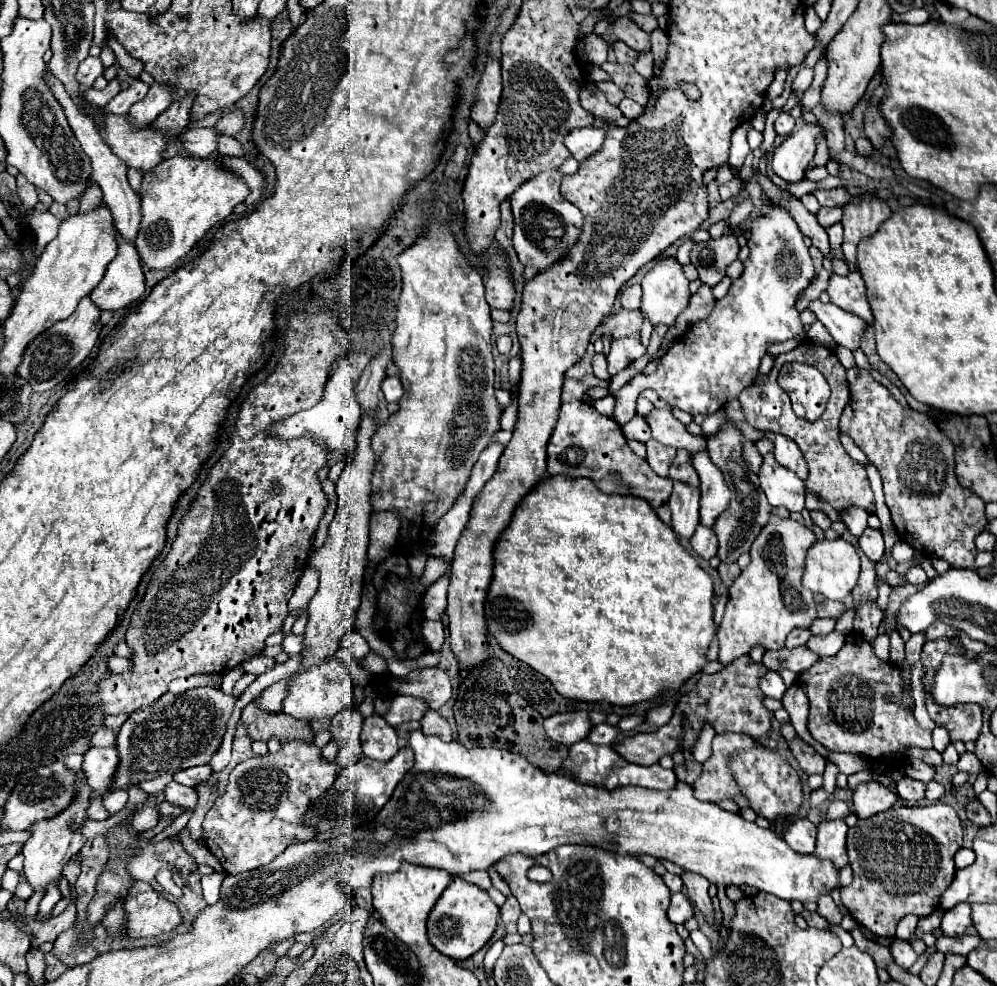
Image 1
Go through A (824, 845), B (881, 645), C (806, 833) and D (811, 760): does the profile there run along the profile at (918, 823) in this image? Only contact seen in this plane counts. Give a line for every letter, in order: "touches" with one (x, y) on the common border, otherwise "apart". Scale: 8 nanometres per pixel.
A: touches (846, 846)
B: apart
C: apart
D: apart

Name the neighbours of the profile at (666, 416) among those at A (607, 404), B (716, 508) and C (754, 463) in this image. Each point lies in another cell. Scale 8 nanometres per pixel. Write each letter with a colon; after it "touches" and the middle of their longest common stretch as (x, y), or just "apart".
A: apart
B: touches (699, 451)
C: apart

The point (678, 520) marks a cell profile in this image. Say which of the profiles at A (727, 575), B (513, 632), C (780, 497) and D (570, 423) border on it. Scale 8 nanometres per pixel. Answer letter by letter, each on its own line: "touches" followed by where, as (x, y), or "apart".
A: apart
B: touches (674, 533)
C: apart
D: touches (671, 492)

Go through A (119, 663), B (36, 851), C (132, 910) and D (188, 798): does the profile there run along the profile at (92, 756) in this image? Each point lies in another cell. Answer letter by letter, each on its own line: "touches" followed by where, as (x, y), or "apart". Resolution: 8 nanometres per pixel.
A: apart
B: touches (90, 789)
C: apart
D: apart

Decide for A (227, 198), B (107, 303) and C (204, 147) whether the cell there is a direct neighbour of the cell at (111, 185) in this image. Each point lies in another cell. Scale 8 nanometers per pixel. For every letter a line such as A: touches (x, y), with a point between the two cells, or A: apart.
A: touches (141, 217)
B: touches (124, 237)
C: apart

